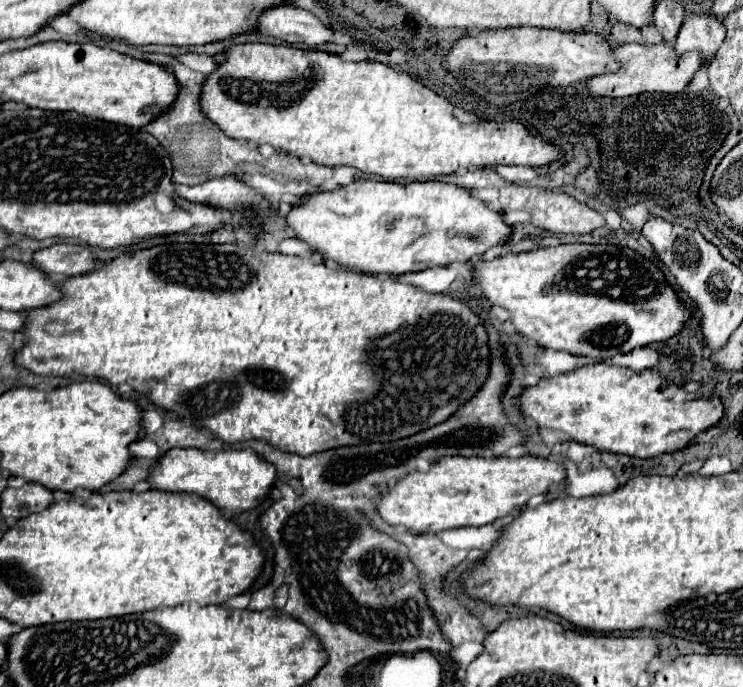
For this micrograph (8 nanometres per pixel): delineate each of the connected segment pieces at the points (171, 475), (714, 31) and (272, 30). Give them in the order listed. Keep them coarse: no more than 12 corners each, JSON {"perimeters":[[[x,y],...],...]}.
{"perimeters":[[[170,449],[158,491],[192,493],[224,515],[254,509],[276,469],[252,449]],[[708,11],[686,17],[674,51],[698,51],[702,65],[726,39]],[[282,3],[258,13],[256,31],[322,45],[334,33],[306,9]]]}

